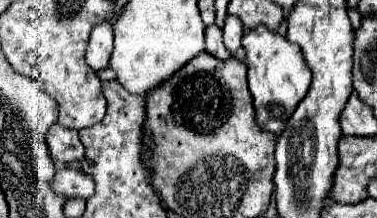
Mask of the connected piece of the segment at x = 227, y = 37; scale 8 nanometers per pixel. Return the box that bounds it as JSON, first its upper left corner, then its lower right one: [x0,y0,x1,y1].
[223,16,245,60]

